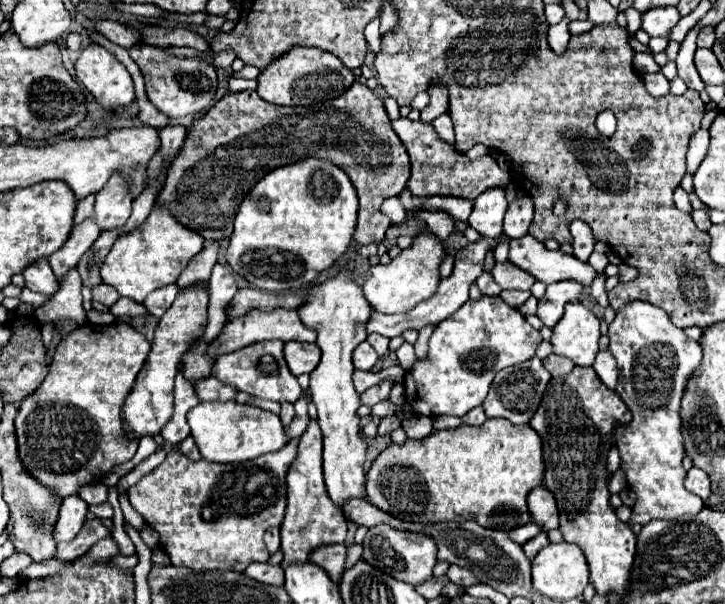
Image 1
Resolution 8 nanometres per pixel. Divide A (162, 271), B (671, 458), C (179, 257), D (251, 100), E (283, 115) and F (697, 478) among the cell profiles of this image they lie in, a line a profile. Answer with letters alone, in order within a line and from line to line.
A C
B
D E
F

